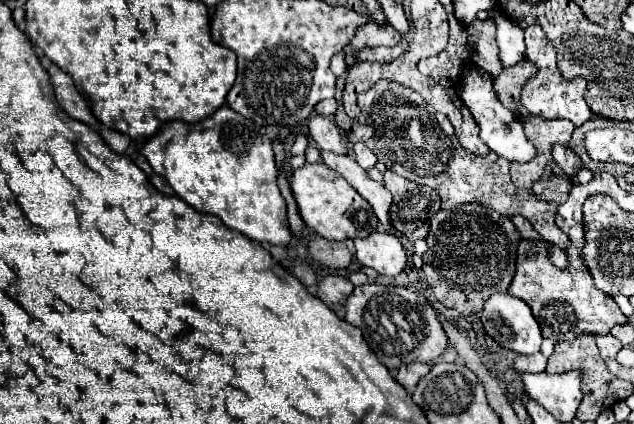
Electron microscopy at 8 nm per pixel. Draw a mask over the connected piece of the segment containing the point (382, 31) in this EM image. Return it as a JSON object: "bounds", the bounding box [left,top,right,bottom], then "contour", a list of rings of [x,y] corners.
{"bounds":[344,20,402,66],"contour":[[[370,20],[366,26],[362,26],[352,44],[348,44],[348,48],[344,48],[344,54],[346,54],[346,60],[348,60],[348,66],[356,64],[356,54],[364,48],[376,48],[376,46],[396,46],[398,42],[402,40],[402,36],[390,26],[378,26],[374,20]]]}

